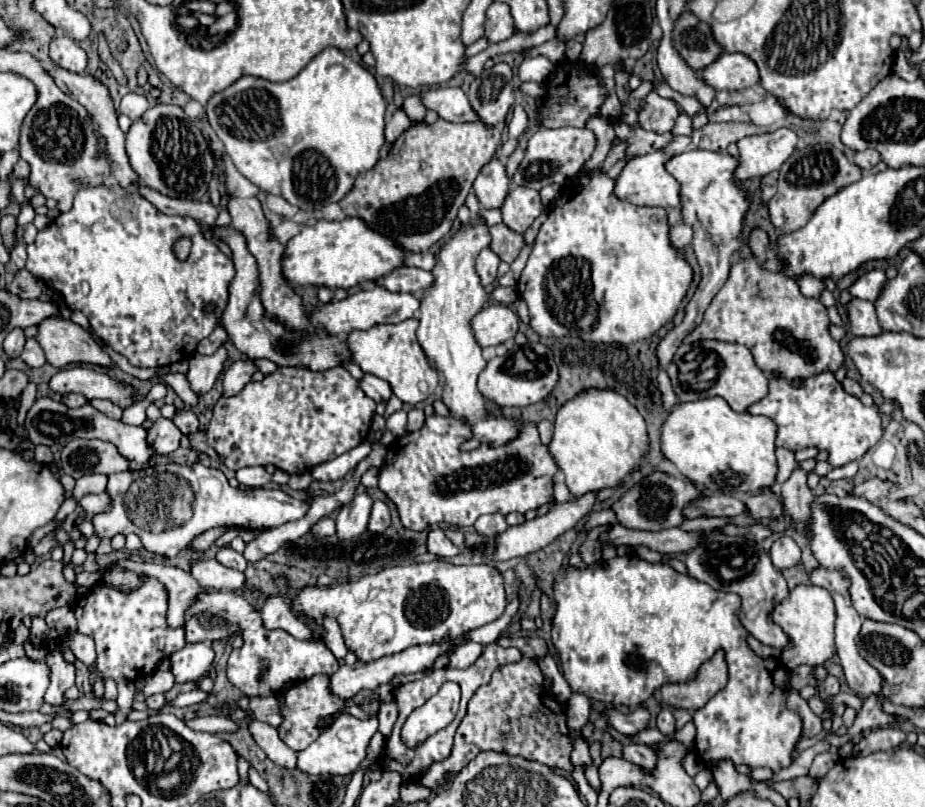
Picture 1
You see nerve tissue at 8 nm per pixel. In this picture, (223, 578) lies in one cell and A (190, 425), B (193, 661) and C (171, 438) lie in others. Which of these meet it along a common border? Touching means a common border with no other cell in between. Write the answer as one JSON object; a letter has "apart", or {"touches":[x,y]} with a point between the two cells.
{"A":"apart","B":"apart","C":"apart"}

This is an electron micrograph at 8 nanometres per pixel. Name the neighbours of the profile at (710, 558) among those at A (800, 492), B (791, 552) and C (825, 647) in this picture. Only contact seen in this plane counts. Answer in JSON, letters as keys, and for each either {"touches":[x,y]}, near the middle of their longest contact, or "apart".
{"A":"apart","B":{"touches":[773,564]},"C":{"touches":[777,623]}}

